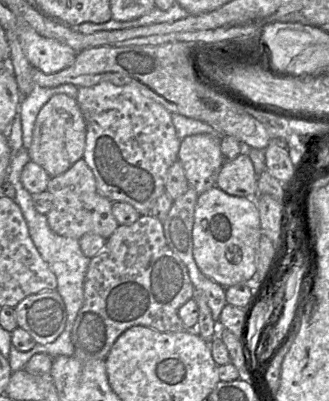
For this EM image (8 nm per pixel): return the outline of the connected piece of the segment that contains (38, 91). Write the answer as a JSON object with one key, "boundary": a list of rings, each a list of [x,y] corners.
{"boundary":[[[66,83],[56,87],[33,86],[31,92],[22,97],[19,114],[22,126],[23,148],[28,149],[32,142],[32,134],[36,117],[43,105],[55,94],[63,93],[76,98],[78,88],[74,84]]]}

